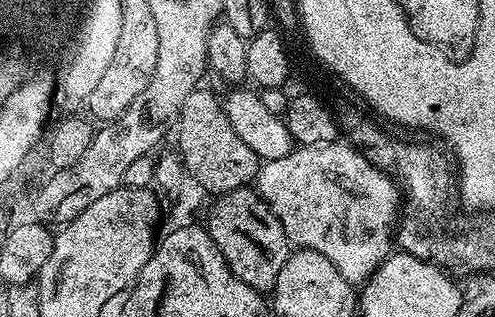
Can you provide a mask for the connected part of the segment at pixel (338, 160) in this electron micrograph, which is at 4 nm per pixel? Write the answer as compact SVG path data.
M343 140L328 142L325 146L297 145L282 160L270 160L261 165L254 179L254 189L268 205L270 212L278 216L289 243L301 250L316 250L342 276L353 284L367 282L385 258L394 250L394 231L402 209L402 195L393 179L384 174L362 152Z

